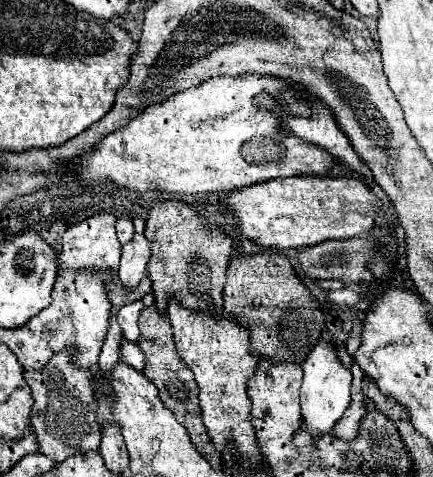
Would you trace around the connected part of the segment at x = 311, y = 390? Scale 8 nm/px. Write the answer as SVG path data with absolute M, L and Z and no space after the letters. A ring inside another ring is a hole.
M317 342L303 362L303 386L301 386L301 414L303 414L303 430L295 434L293 442L303 454L315 452L315 438L335 426L335 422L343 416L343 412L351 404L351 370L341 364L337 350L329 342Z

